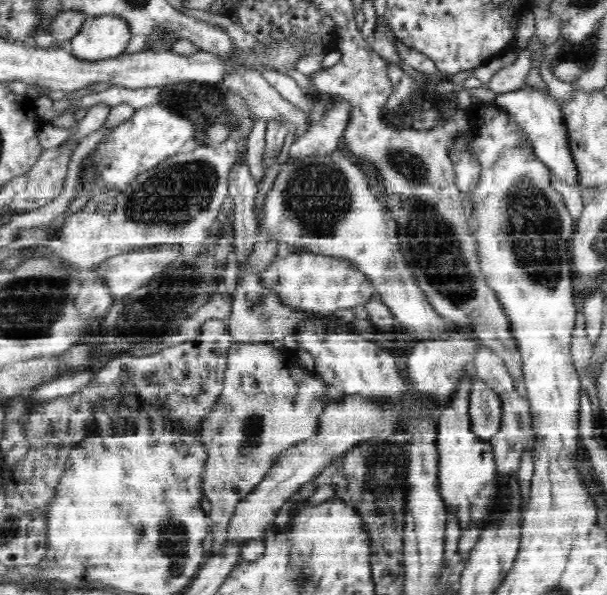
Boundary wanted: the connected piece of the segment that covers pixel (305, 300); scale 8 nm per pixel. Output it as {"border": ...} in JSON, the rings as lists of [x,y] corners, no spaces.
{"border":[[[289,253],[285,257],[275,257],[255,274],[260,287],[274,295],[282,307],[323,319],[337,308],[364,305],[366,299],[375,294],[367,285],[365,274],[341,256]]]}

